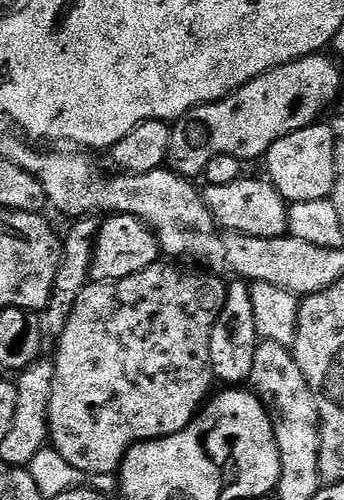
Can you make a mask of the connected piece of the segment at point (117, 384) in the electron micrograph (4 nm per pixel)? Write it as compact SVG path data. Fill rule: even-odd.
M168 262L151 264L146 270L138 274L130 274L130 278L121 280L105 280L103 282L89 282L86 290L78 297L78 302L70 314L70 322L66 322L66 330L58 337L60 344L56 348L54 363L54 390L50 394L48 407L48 434L51 447L56 449L70 466L82 470L89 477L110 476L120 471L120 463L125 454L132 449L133 444L142 444L146 440L159 440L161 436L172 436L181 432L200 411L202 405L209 399L213 391L214 377L210 366L210 334L214 330L214 322L226 302L228 289L225 281L216 274L196 274L191 276L188 272L179 272L176 267Z

